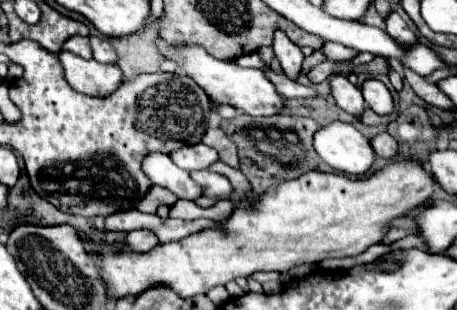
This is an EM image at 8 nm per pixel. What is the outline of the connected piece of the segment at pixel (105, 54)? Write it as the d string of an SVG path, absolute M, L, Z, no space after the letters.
M90 35L90 47L92 47L92 55L94 55L96 61L100 61L100 63L116 63L116 51L108 43L108 39L100 39L100 37Z

